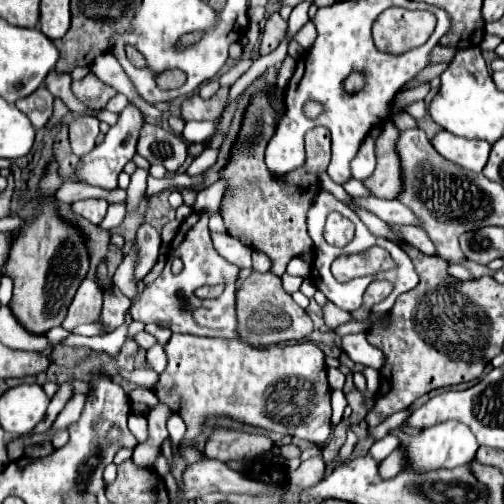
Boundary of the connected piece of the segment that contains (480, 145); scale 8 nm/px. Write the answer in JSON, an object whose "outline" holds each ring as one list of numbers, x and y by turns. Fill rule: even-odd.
{"outline":[[441,130,431,144,435,146,435,150,445,156,447,160,461,164,463,168,471,170,471,172,481,172,489,160,489,152,491,152,491,144,485,140,469,140,463,136,455,136,447,130]]}

